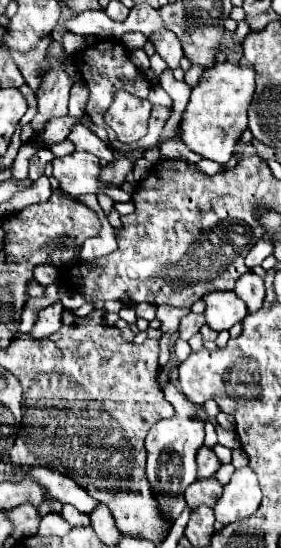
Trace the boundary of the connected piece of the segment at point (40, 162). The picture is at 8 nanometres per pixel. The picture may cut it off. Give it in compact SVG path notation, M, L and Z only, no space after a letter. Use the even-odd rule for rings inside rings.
M49 149L43 150L42 153L35 153L33 159L31 159L29 163L30 173L28 173L28 179L38 181L38 179L44 175L44 167L46 167L46 163L51 162L53 159L54 155Z

